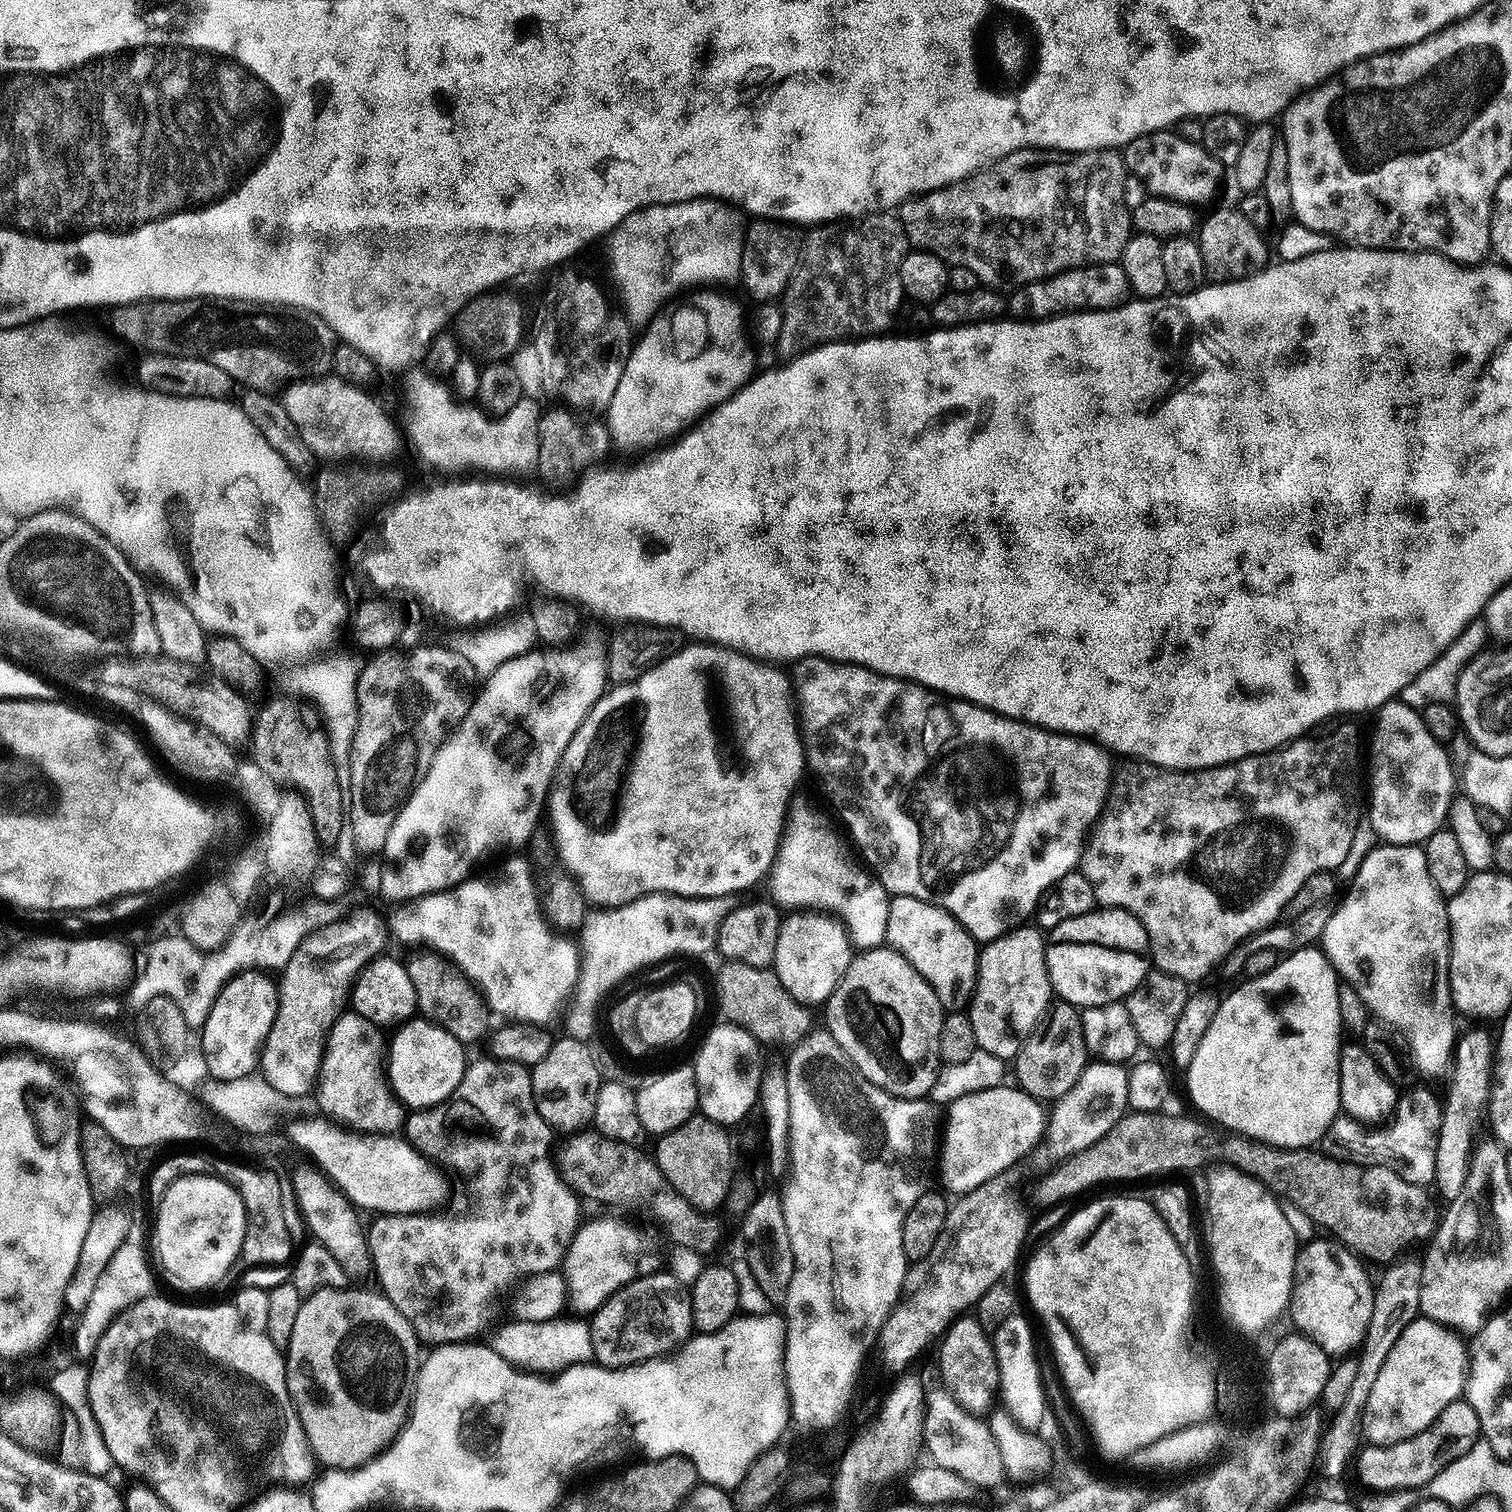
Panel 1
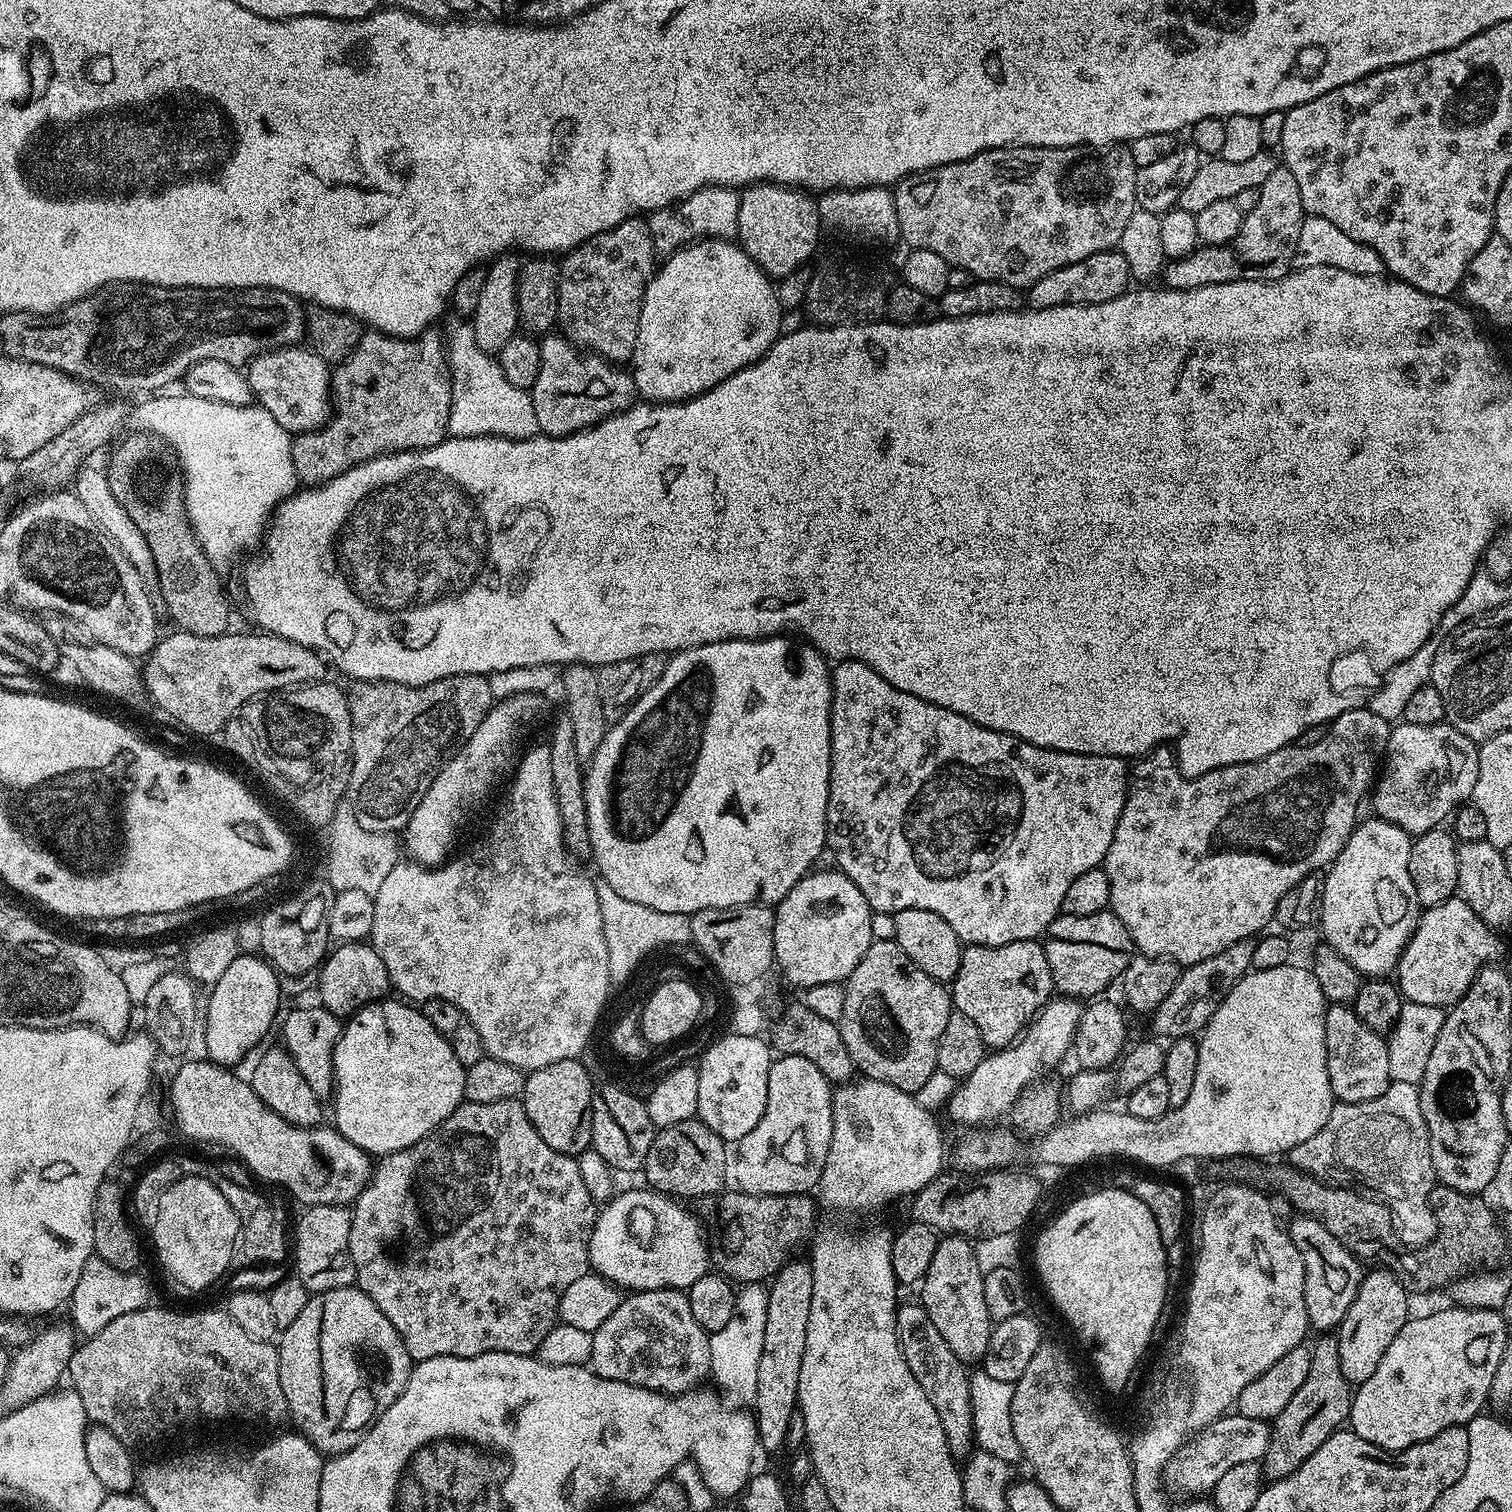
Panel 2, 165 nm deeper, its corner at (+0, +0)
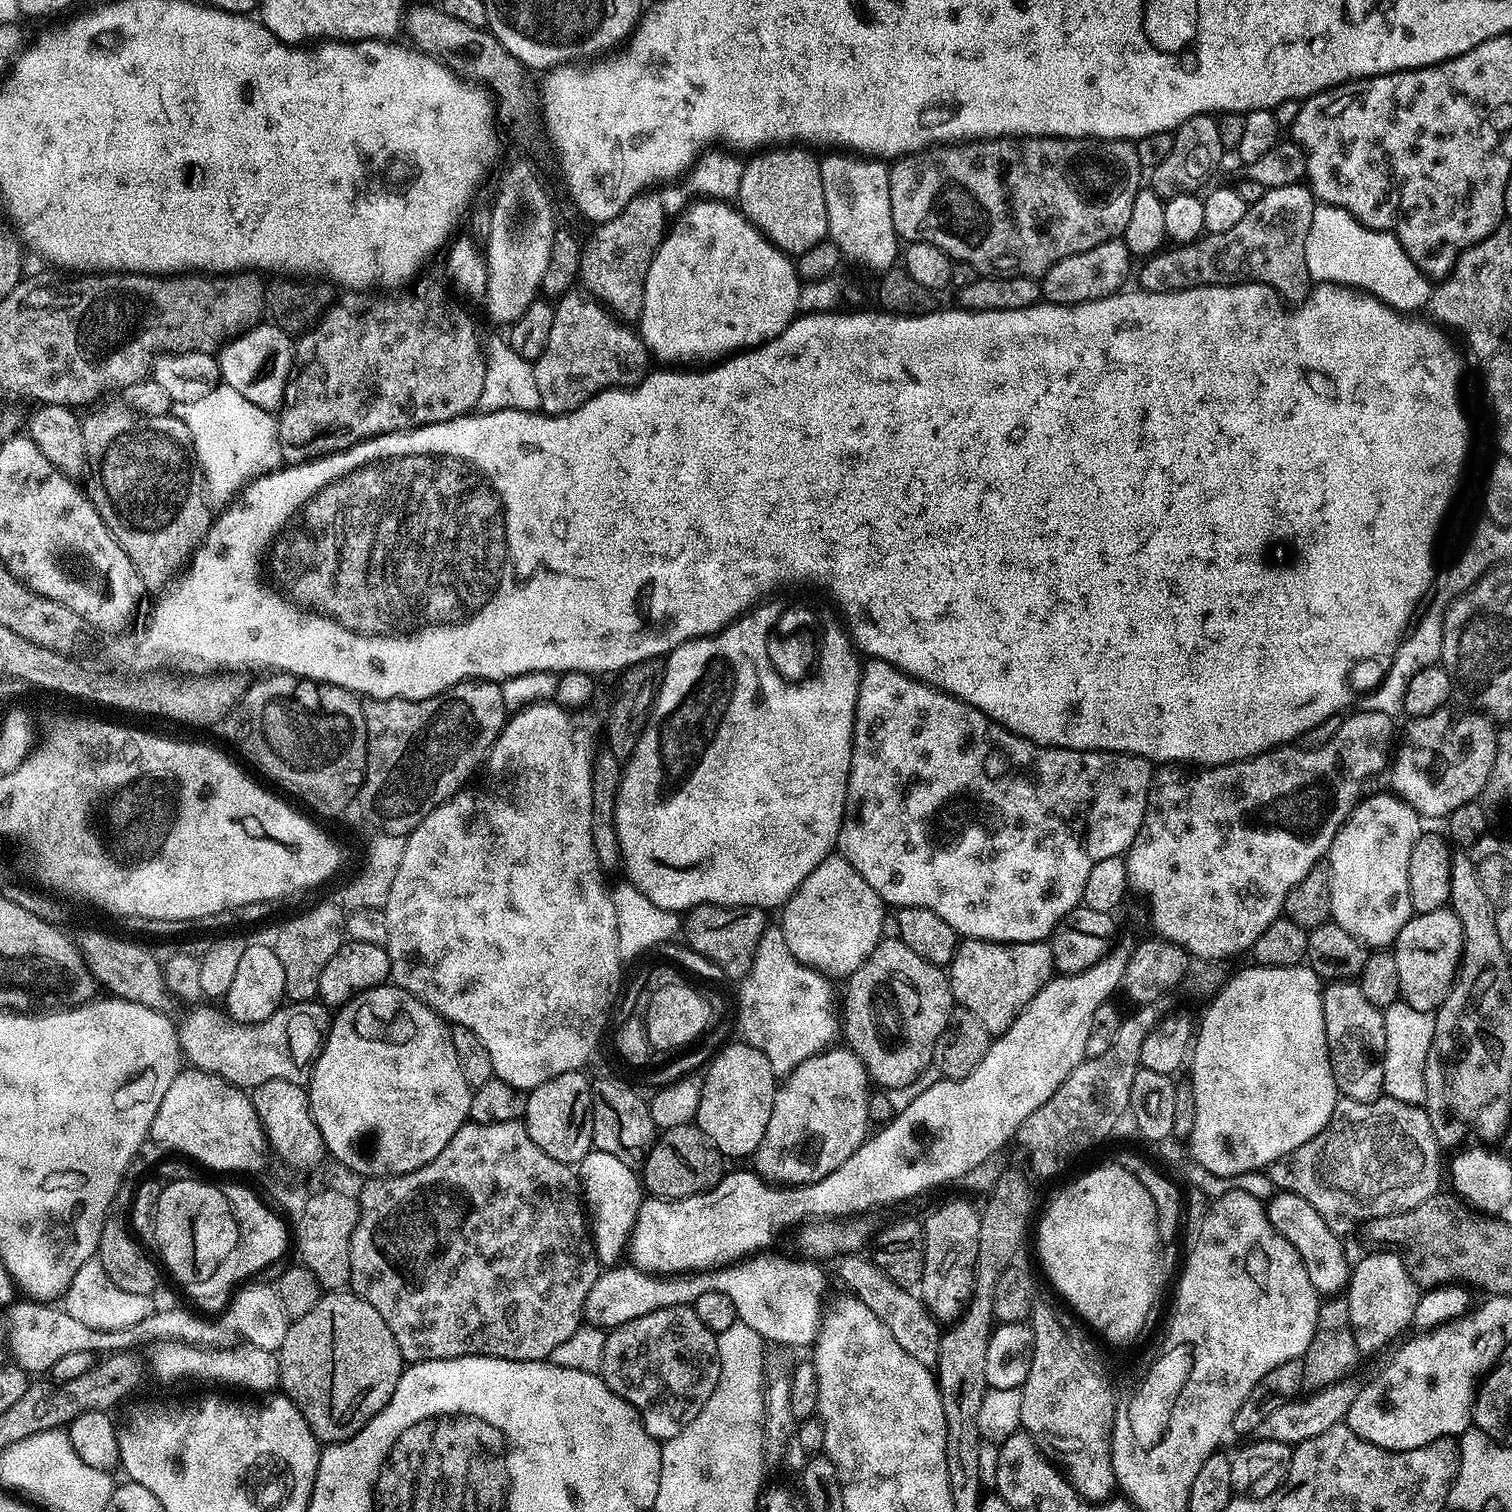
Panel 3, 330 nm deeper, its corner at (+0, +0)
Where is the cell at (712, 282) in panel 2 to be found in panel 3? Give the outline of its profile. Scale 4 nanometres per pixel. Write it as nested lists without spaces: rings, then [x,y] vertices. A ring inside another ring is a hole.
[[[700,198],[689,203],[675,217],[676,225],[671,225],[670,231],[660,241],[654,258],[650,262],[650,270],[646,274],[646,298],[644,309],[638,321],[640,339],[648,347],[649,353],[660,360],[665,360],[668,366],[688,366],[691,360],[708,360],[704,362],[719,362],[741,350],[756,348],[768,340],[774,339],[786,326],[790,326],[800,312],[800,290],[802,277],[796,270],[793,257],[781,248],[775,248],[763,234],[761,234],[752,223],[744,217],[743,212],[737,210],[731,203],[711,198]]]

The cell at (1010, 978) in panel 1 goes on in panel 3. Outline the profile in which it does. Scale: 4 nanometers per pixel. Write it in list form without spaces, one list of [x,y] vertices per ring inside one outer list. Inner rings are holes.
[[[961,939],[956,945],[956,953],[952,963],[947,965],[948,981],[952,987],[952,999],[959,1007],[970,1010],[982,1026],[986,1026],[989,1037],[1002,1035],[1025,1011],[1028,1003],[1053,979],[1052,945],[1035,940],[1025,944],[993,944],[990,940]]]

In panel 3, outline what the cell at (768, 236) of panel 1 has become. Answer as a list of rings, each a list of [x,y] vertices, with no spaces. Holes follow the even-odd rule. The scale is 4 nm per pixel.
[[[772,146],[757,151],[753,155],[757,156],[745,163],[742,186],[738,186],[735,197],[744,217],[775,248],[781,248],[793,258],[806,254],[806,250],[814,250],[818,242],[828,239],[826,193],[822,190],[820,161],[817,153],[807,150],[812,151],[804,146]]]

